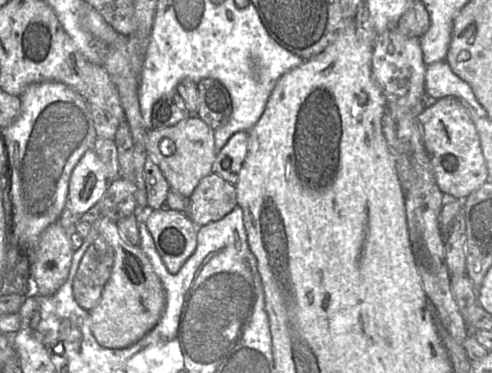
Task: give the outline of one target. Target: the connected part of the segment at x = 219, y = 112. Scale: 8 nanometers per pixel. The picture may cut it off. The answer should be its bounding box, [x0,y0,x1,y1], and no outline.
[197,78,232,130]

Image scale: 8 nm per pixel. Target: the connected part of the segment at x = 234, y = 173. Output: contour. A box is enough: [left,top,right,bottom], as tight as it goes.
[212,131,249,185]

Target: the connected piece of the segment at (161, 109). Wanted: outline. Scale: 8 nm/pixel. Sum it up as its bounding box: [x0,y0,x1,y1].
[153,90,191,129]

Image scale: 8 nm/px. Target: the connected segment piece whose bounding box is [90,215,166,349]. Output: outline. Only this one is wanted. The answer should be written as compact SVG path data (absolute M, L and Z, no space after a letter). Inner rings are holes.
M100 216L99 234L114 250L114 265L99 303L90 310L91 330L104 348L122 349L143 338L158 323L166 304L160 278L139 246L129 244L116 222Z

